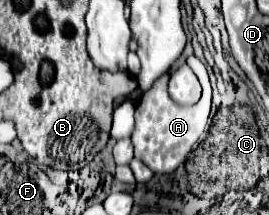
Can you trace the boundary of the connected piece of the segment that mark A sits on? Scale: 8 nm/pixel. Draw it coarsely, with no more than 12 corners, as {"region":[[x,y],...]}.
{"region":[[163,73],[143,91],[135,159],[173,173],[209,129],[211,87],[199,103],[169,99]]}

